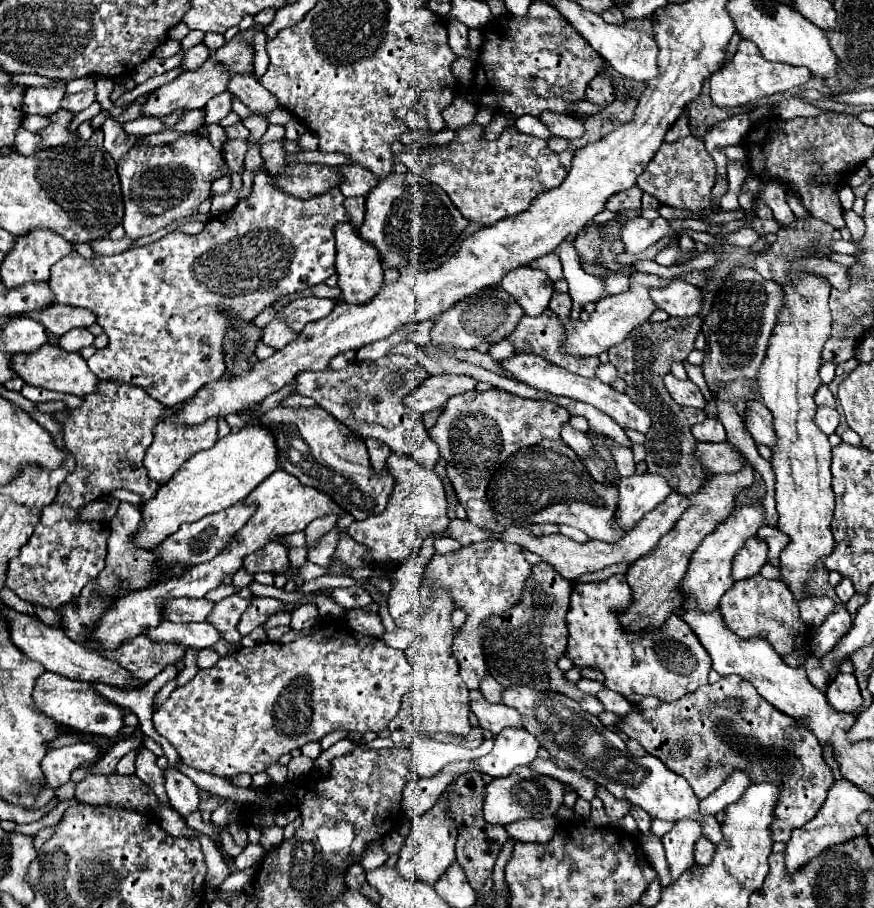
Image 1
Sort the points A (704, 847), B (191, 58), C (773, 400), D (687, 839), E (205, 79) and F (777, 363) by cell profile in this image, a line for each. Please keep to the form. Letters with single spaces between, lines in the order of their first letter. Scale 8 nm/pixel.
A
B
C F
D
E

